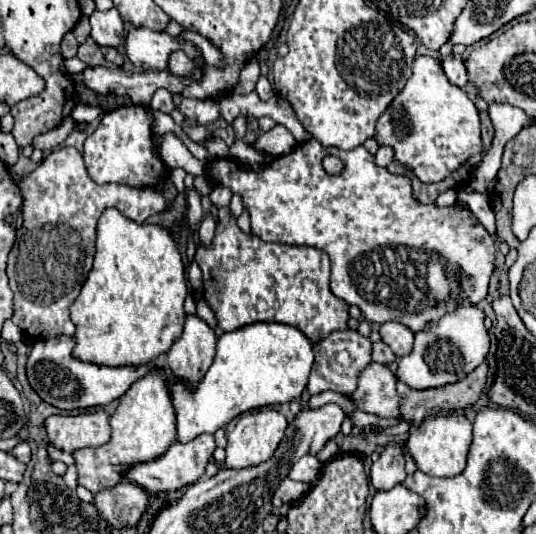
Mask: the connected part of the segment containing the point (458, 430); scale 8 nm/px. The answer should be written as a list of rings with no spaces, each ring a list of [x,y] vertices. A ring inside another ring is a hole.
[[[463,414],[435,416],[421,422],[421,426],[409,434],[407,448],[417,468],[429,476],[457,476],[467,464],[467,452],[471,444],[471,422]]]

